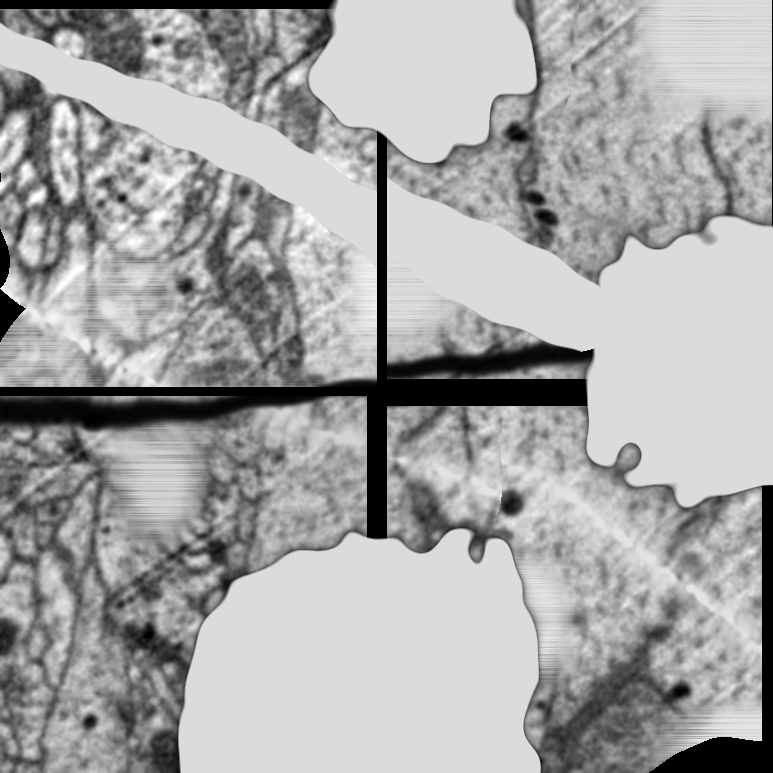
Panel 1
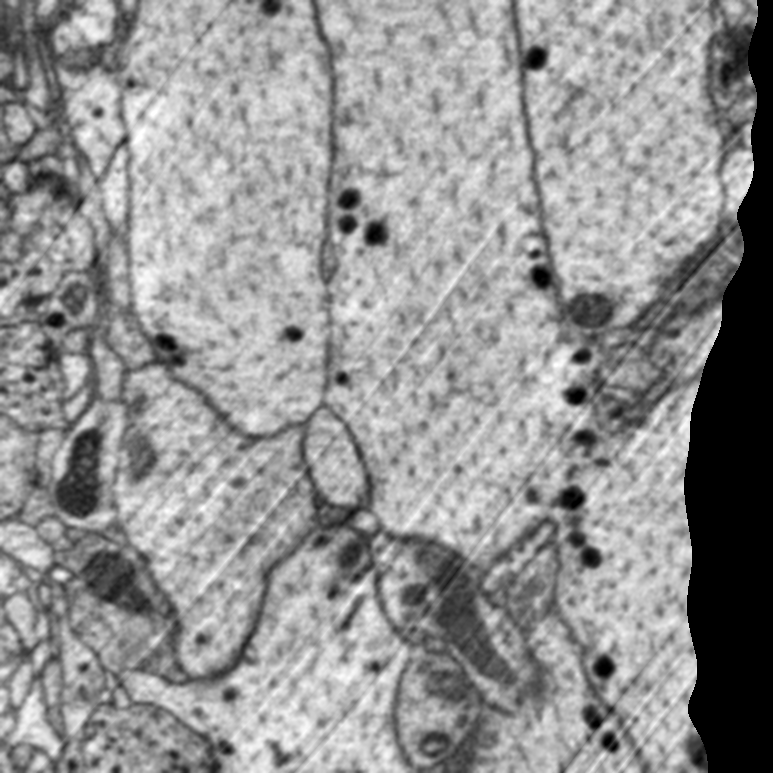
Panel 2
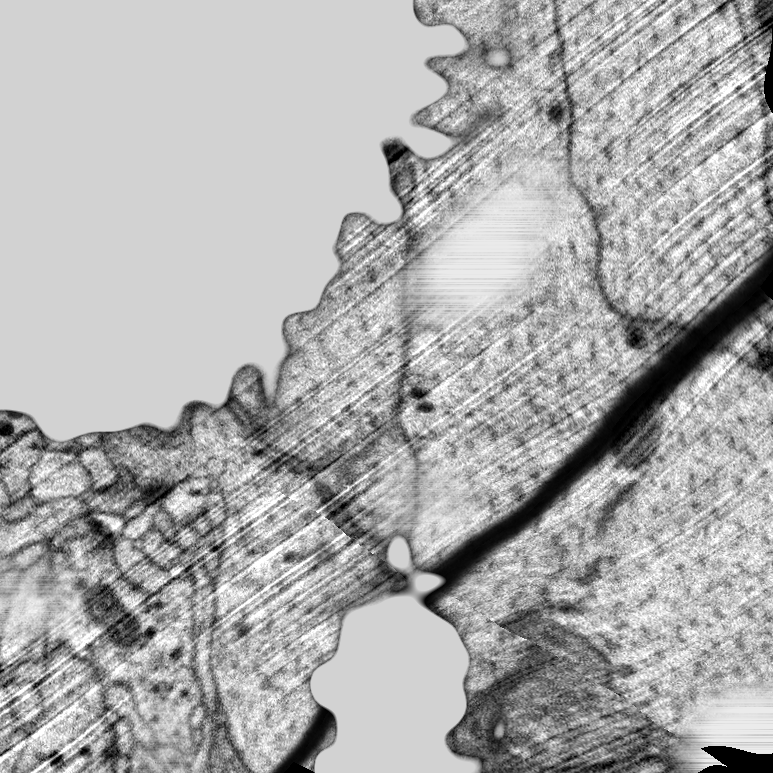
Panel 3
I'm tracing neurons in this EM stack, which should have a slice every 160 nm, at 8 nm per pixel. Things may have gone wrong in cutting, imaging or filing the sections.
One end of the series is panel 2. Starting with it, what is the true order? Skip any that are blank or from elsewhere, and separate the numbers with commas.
2, 1, 3

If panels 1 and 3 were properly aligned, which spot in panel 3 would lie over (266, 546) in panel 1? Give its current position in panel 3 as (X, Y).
(234, 554)

